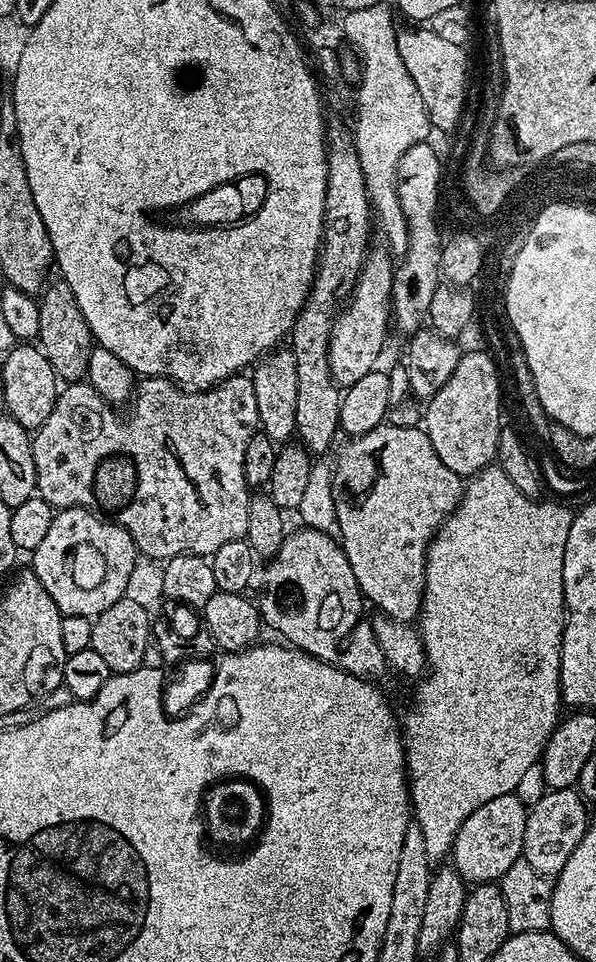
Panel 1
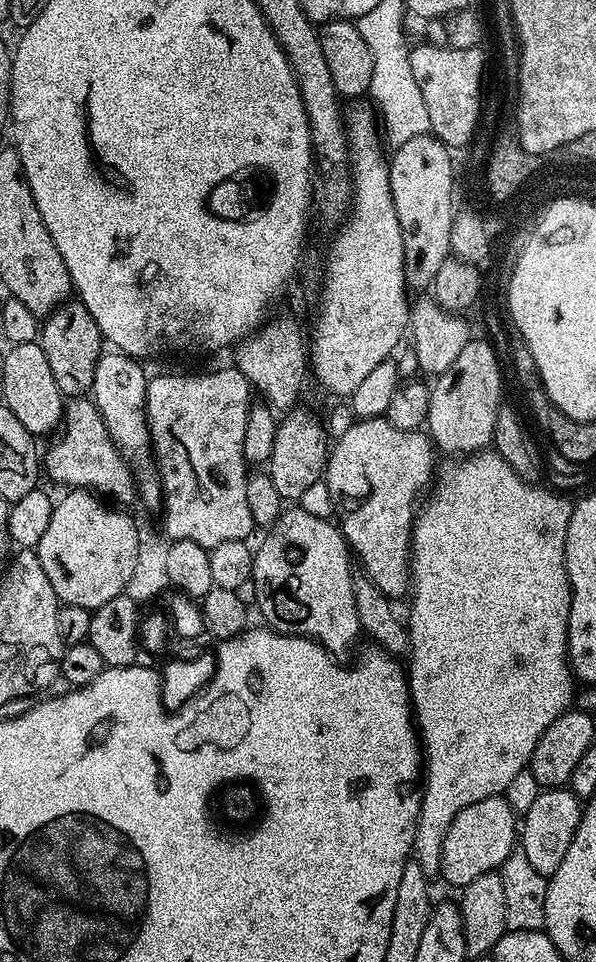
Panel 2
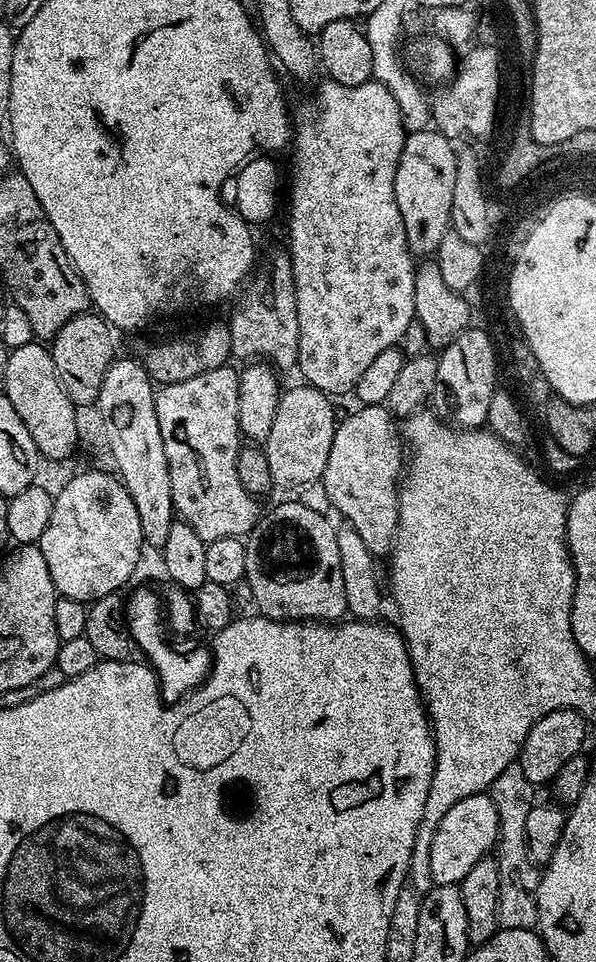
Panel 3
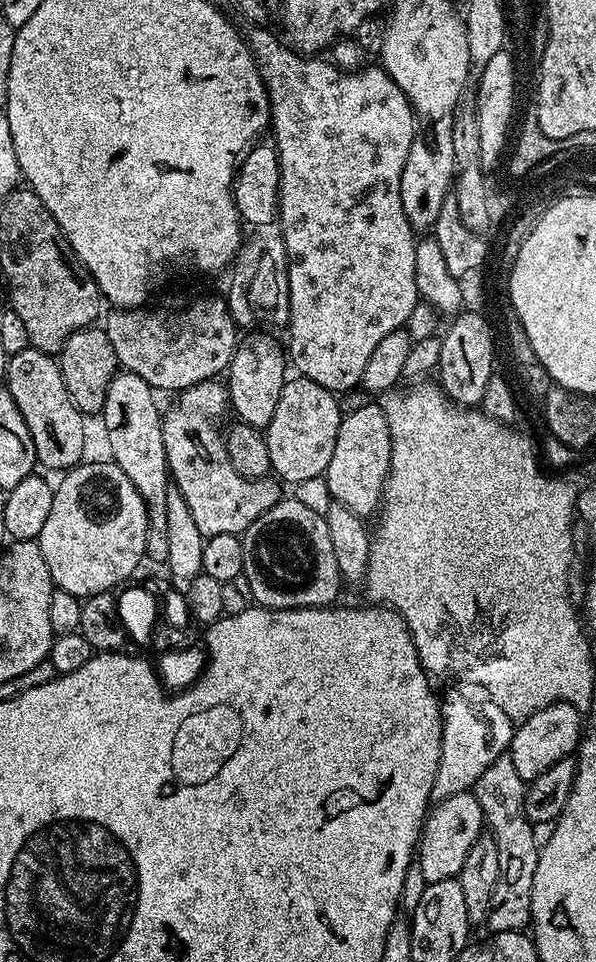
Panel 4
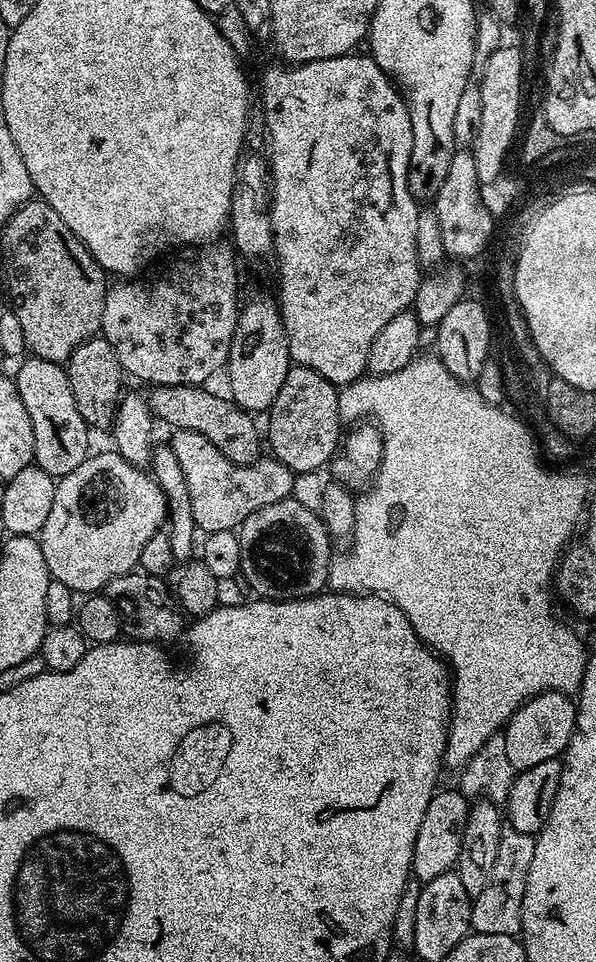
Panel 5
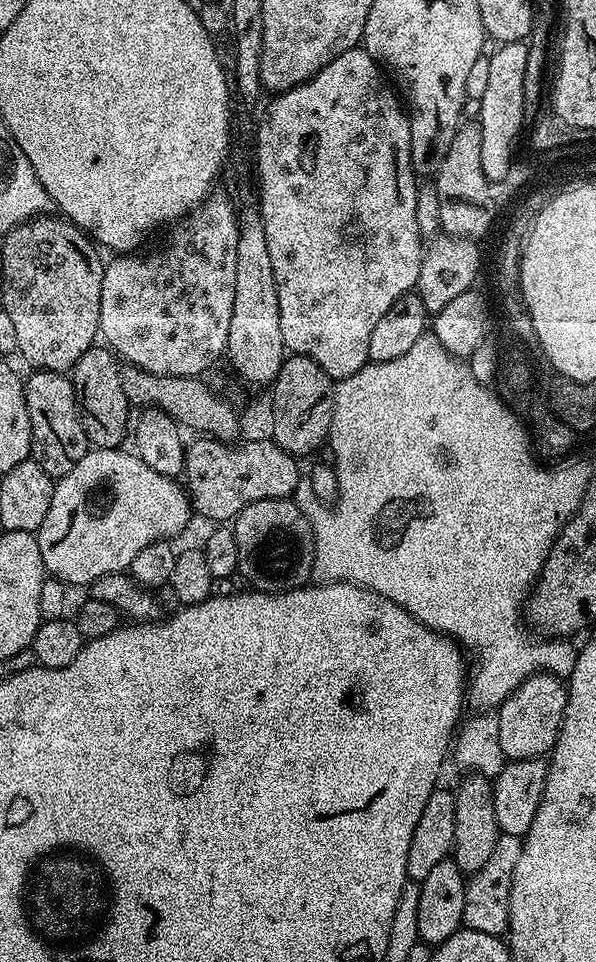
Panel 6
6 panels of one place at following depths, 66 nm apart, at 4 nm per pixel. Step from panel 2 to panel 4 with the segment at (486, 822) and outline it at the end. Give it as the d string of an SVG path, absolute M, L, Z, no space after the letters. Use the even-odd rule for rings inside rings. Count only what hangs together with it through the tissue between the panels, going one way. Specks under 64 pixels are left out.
M475 791L450 794L450 798L435 801L424 817L424 828L420 831L418 867L422 870L422 878L426 878L428 884L457 879L462 862L466 862L466 854L470 854L470 846L474 846L485 828L484 811Z

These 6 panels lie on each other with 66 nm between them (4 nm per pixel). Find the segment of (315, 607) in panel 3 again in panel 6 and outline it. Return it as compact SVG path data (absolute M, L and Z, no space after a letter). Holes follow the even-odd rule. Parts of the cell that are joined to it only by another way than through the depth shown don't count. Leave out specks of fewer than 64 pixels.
M294 499L254 501L235 516L231 530L238 542L239 575L245 576L255 591L290 592L293 588L305 587L313 579L312 559L316 555L316 543L312 540L312 521Z

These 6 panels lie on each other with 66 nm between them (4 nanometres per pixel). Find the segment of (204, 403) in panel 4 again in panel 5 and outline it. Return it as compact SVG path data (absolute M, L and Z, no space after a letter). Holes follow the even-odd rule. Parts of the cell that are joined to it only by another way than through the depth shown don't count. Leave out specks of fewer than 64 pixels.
M178 430L173 436L170 447L185 475L195 522L201 531L237 529L255 509L291 497L295 475L276 457L262 456L253 464L236 464L222 455L204 435Z

